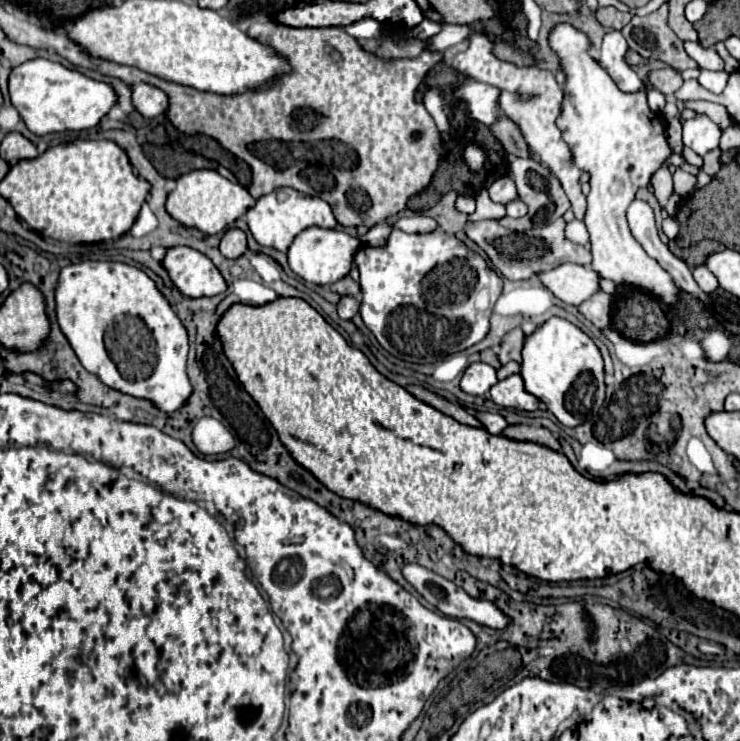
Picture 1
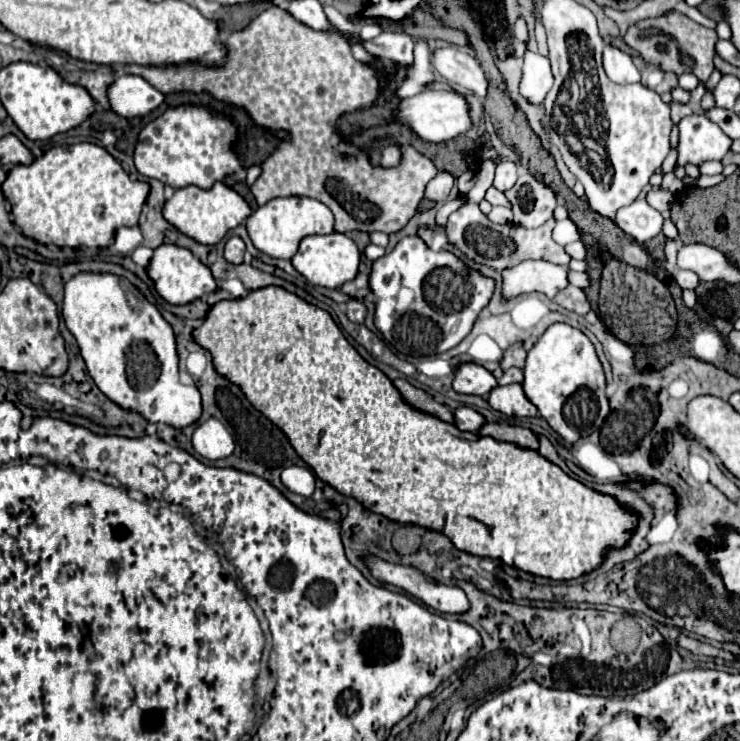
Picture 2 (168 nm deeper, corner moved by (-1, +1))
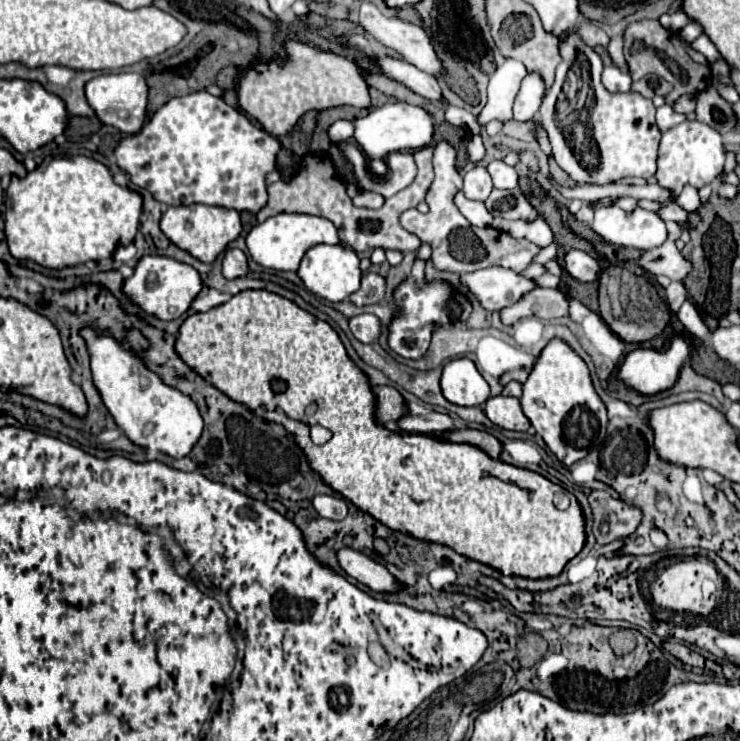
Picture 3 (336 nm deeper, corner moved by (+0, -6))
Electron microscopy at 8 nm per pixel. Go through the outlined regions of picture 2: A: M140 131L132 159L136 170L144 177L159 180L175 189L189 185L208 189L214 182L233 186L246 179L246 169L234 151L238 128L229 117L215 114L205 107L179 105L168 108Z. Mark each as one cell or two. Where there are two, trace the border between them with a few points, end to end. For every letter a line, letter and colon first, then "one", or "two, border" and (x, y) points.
A: one

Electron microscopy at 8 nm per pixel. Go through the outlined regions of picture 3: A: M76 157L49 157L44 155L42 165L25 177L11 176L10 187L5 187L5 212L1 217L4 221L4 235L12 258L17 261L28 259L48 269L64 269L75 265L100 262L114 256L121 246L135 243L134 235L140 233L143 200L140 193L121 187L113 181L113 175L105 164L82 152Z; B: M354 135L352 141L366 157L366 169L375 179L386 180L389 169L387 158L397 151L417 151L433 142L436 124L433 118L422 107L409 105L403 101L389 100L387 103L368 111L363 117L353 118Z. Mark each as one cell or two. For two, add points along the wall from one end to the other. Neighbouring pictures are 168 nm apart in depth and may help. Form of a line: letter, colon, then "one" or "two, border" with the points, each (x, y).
A: one
B: one

